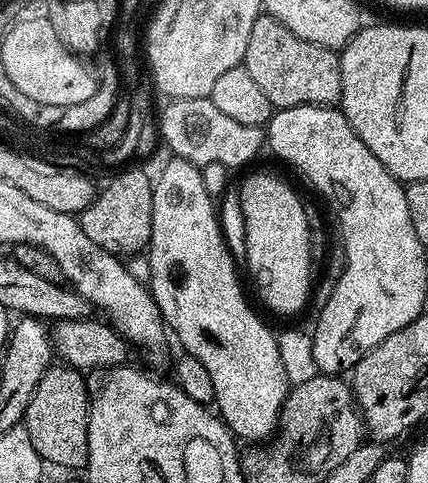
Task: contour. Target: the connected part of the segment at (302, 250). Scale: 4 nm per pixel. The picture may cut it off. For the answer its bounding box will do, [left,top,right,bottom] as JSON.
[239,175,314,315]

